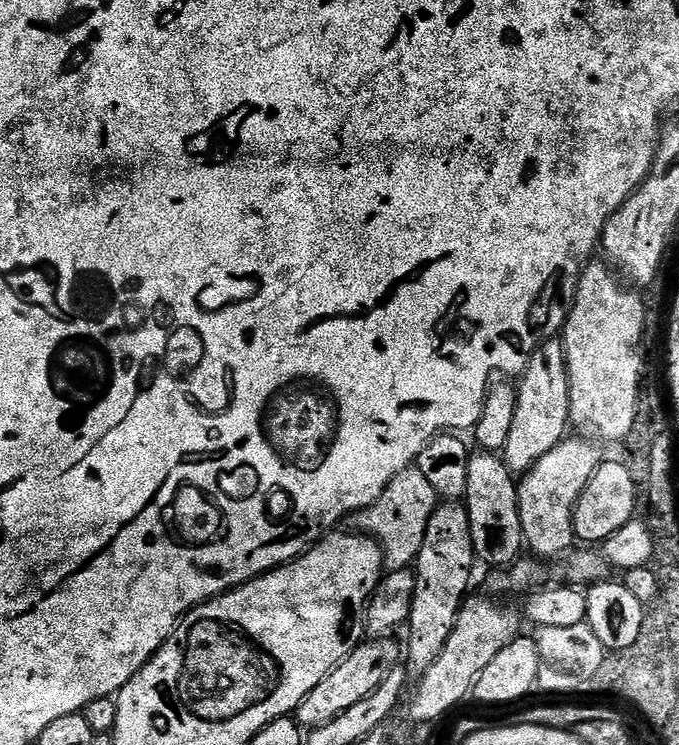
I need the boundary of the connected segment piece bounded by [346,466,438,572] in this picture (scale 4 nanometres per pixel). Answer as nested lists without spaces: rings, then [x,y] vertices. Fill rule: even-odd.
[[[413,466],[399,472],[370,506],[351,512],[346,517],[346,528],[349,532],[371,536],[379,544],[384,551],[384,567],[388,572],[411,569],[416,563],[418,550],[422,550],[422,538],[426,538],[426,526],[430,526],[437,503],[438,497],[429,479]]]

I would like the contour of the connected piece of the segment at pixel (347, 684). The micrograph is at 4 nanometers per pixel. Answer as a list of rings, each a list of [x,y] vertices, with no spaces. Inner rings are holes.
[[[385,638],[382,640],[369,639],[362,642],[343,660],[336,669],[310,694],[296,709],[294,716],[305,729],[321,728],[326,722],[333,720],[342,710],[350,710],[350,706],[355,706],[357,702],[362,702],[371,692],[378,690],[378,686],[383,682],[390,670],[397,667],[402,660],[402,648],[395,644],[395,639]]]

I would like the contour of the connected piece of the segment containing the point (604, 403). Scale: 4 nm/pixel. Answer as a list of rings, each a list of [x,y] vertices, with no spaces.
[[[596,263],[585,264],[580,284],[576,288],[572,313],[562,329],[570,382],[570,424],[581,437],[591,438],[596,442],[624,442],[627,441],[636,421],[636,406],[642,396],[640,367],[643,366],[644,360],[640,357],[640,343],[644,340],[644,300],[638,293],[631,292],[636,291],[631,287],[623,288],[620,285],[621,277],[607,263]]]

